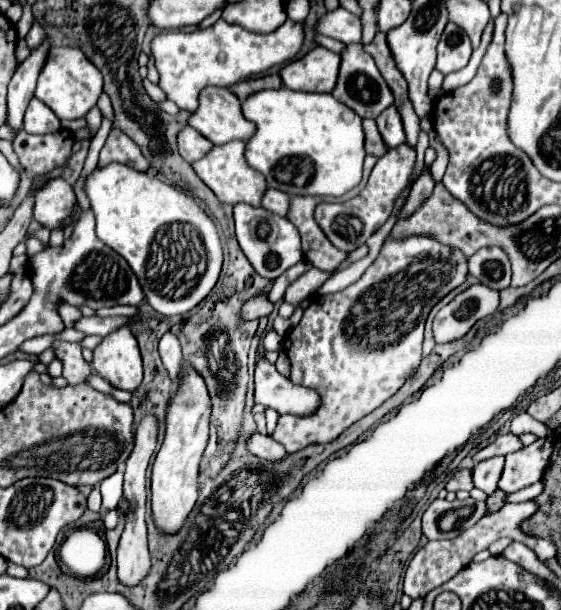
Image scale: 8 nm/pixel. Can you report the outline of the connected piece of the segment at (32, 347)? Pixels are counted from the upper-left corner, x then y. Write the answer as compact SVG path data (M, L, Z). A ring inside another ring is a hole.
M50 334L50 336L38 336L34 340L28 340L24 346L22 346L22 352L26 354L42 354L46 348L50 348L52 344L56 342L56 334Z

